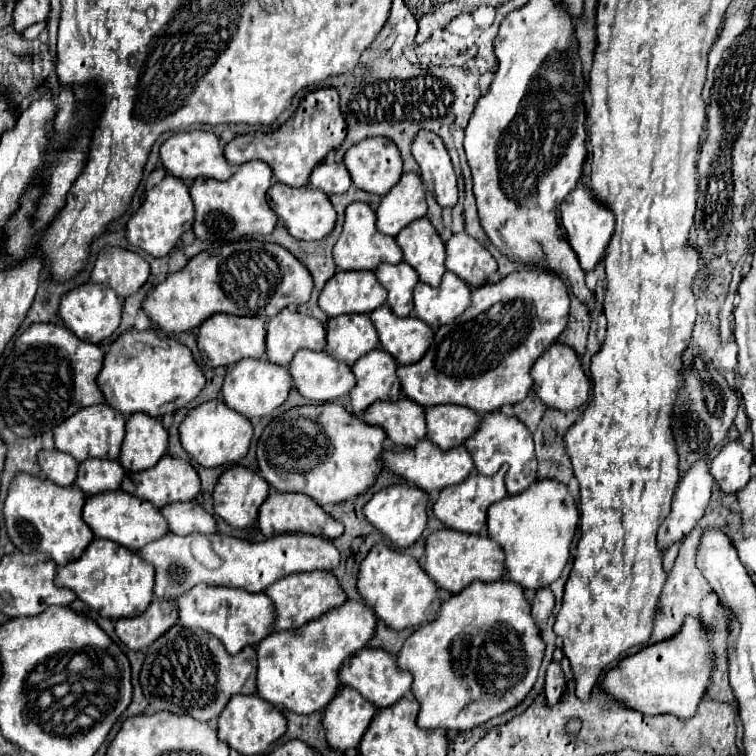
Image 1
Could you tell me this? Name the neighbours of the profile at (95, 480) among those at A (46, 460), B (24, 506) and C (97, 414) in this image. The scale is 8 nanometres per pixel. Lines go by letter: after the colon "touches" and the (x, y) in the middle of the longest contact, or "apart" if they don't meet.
A: touches (76, 474)
B: touches (80, 489)
C: touches (98, 457)

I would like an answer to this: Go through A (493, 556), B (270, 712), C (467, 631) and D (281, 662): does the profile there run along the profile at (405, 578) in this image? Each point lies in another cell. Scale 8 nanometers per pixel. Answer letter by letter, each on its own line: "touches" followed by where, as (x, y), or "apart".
A: touches (428, 576)
B: apart
C: touches (433, 619)
D: touches (371, 608)

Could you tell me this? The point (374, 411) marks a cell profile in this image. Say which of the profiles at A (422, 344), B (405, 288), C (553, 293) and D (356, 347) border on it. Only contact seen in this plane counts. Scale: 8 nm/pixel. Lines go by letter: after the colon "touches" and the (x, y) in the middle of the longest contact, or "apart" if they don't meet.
A: apart
B: apart
C: touches (413, 400)
D: apart

